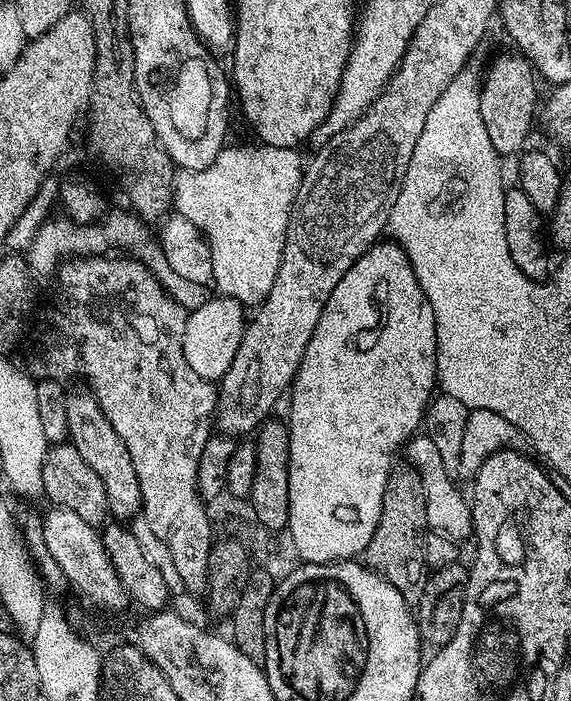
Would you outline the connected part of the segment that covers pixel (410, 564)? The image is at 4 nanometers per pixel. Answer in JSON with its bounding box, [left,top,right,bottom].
[362,466,428,606]

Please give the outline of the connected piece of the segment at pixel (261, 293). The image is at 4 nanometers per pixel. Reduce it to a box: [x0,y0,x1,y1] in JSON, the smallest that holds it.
[172,144,302,306]

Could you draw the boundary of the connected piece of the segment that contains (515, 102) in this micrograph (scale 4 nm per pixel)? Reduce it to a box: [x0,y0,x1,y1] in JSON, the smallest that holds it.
[478,55,538,158]

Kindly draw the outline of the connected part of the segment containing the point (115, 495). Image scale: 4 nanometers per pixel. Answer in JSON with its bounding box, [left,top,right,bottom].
[66,390,142,522]

